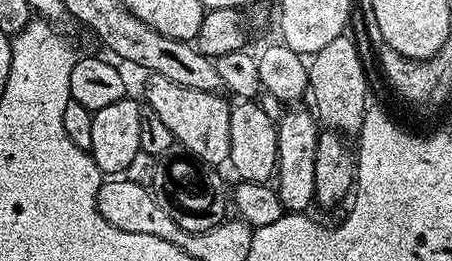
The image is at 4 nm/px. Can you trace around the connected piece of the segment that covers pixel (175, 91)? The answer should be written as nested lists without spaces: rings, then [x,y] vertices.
[[[150,74],[146,79],[147,89],[142,99],[146,107],[152,108],[161,117],[161,122],[165,122],[176,145],[208,166],[226,165],[229,161],[229,114],[232,109],[232,105],[227,104],[228,97],[219,92],[189,90],[189,86],[177,86],[177,82],[161,78],[161,74]]]

